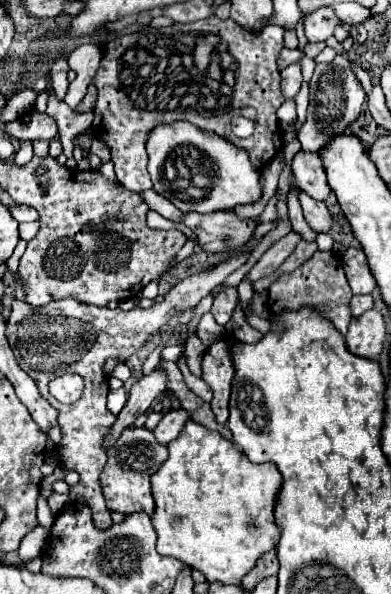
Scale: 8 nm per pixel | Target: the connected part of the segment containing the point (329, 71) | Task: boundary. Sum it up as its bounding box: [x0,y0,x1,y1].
[297,57,365,151]

